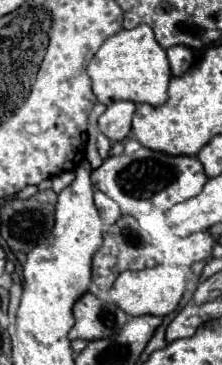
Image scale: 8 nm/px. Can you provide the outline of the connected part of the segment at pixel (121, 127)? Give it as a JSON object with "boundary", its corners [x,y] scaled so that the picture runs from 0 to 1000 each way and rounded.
{"boundary":[[[536,274],[482,290],[446,323],[446,356],[500,384],[545,389],[590,362],[590,323],[608,312],[608,285],[590,274]]]}

